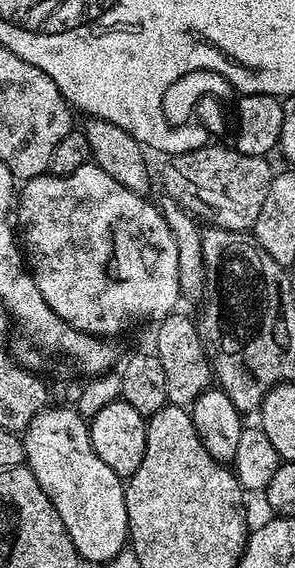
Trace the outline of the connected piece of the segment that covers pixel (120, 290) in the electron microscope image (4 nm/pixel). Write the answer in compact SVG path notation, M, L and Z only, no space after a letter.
M93 163L63 177L33 177L17 194L16 221L18 215L23 229L20 241L36 287L56 316L81 333L114 339L137 321L157 323L179 308L176 241L157 204L146 200L150 199L128 191Z

